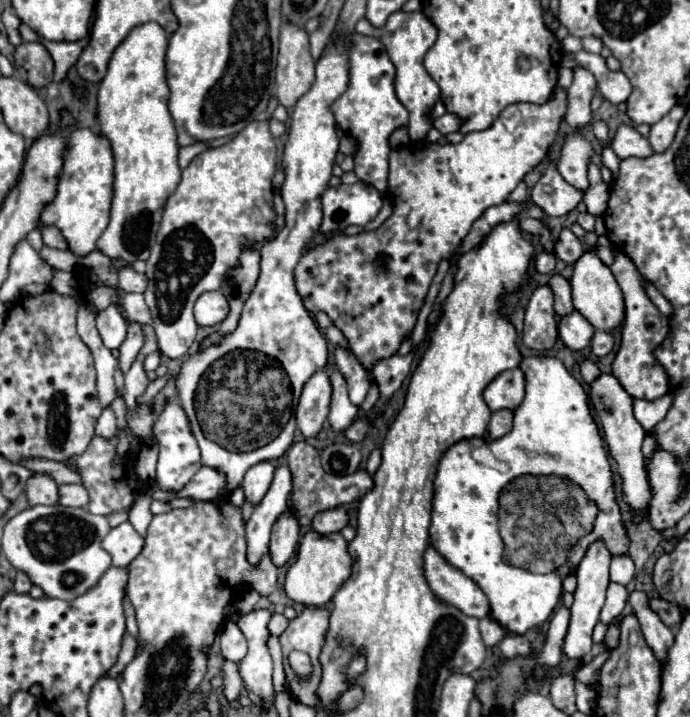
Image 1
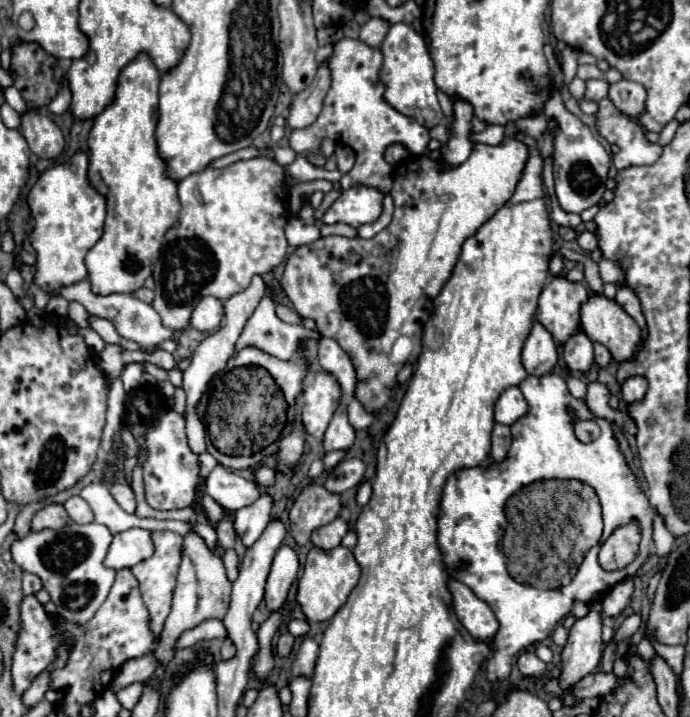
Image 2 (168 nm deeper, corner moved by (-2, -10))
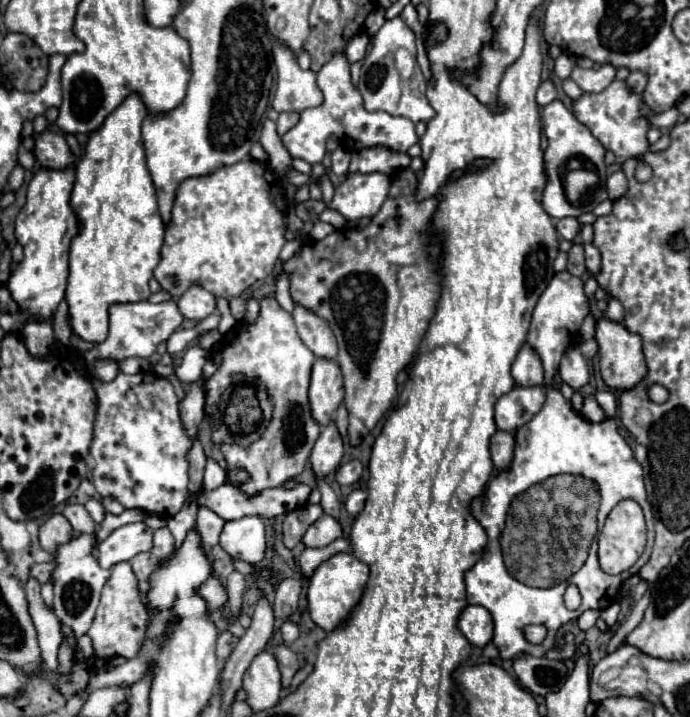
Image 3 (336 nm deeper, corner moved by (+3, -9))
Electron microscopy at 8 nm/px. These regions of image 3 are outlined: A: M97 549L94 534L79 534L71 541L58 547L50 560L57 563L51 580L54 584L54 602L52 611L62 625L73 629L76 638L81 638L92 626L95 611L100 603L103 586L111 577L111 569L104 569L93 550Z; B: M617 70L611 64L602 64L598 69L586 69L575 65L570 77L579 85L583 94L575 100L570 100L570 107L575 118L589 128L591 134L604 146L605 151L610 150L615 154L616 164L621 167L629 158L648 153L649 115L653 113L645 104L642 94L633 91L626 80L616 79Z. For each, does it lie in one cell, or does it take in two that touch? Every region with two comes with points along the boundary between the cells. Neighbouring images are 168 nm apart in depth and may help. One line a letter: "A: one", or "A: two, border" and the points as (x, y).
A: one
B: two, border (616, 79), (600, 91), (583, 92)

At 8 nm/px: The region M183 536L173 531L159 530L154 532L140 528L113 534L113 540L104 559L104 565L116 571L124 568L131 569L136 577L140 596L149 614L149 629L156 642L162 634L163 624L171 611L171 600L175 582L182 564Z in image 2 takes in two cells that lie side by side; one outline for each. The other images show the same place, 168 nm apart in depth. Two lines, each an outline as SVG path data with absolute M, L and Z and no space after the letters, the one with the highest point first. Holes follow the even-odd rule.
M140 528L113 534L113 540L104 559L104 565L116 571L131 569L154 553L151 532Z
M159 530L151 532L154 553L145 561L141 561L131 568L131 573L136 577L140 596L149 614L149 629L156 642L159 642L159 635L162 634L163 624L171 611L171 600L175 589L175 582L182 564L183 536L173 531Z

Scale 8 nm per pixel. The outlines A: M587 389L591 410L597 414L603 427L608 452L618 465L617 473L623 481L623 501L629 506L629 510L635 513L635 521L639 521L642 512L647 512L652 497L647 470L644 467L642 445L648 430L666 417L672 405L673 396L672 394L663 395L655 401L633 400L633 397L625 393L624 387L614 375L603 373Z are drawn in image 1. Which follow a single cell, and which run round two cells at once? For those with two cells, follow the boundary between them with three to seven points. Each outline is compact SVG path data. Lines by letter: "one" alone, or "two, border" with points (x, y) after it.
A: two, border (633, 400), (631, 403), (633, 416), (647, 431)

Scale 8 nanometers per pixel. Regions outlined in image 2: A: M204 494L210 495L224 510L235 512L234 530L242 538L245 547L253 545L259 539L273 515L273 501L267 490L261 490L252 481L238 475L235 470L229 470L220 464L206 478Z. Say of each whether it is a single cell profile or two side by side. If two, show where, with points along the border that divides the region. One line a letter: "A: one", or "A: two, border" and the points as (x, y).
A: two, border (261, 490), (249, 505), (243, 506), (235, 512)

